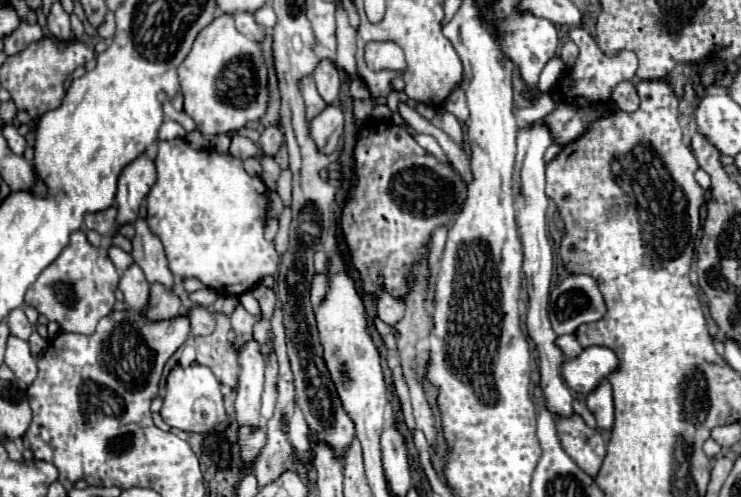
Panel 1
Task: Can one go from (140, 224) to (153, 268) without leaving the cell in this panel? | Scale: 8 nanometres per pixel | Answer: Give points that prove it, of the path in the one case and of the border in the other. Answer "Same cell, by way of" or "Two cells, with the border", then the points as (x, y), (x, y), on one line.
Same cell, by way of (148, 251)

